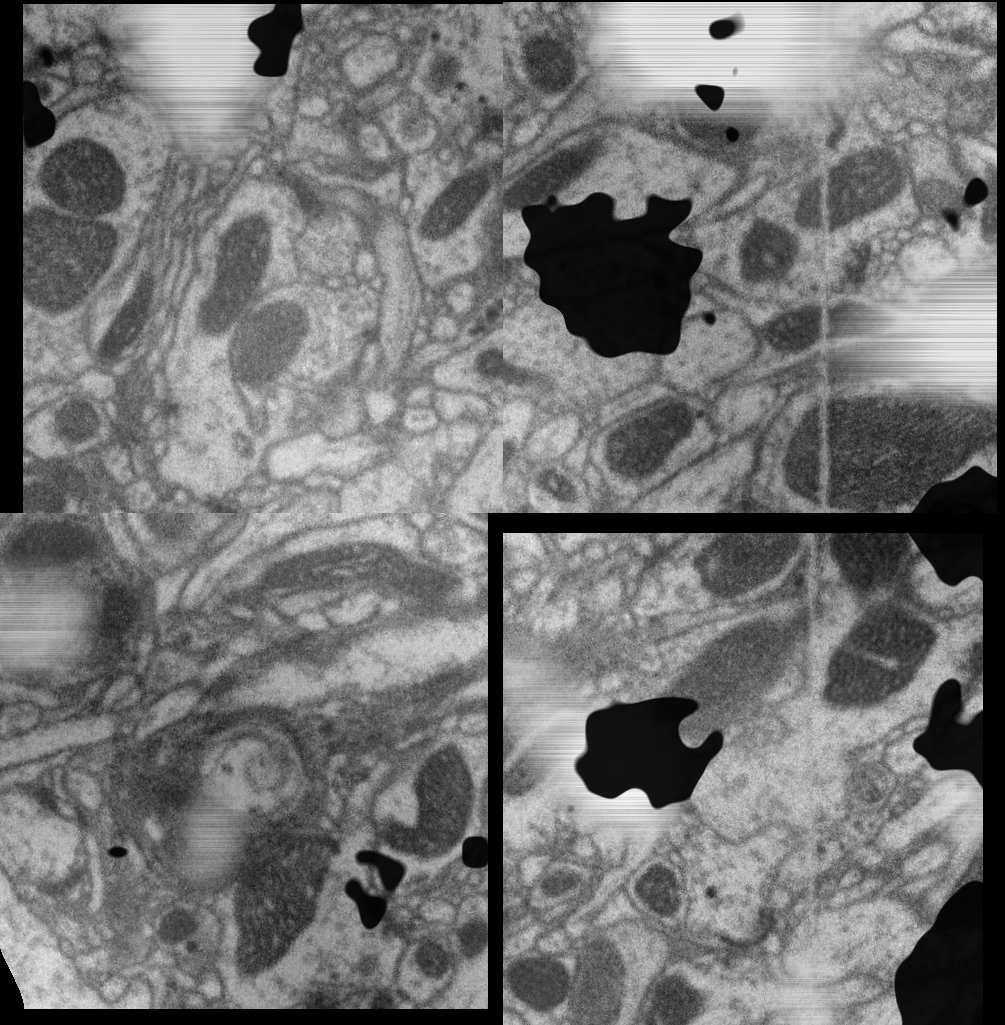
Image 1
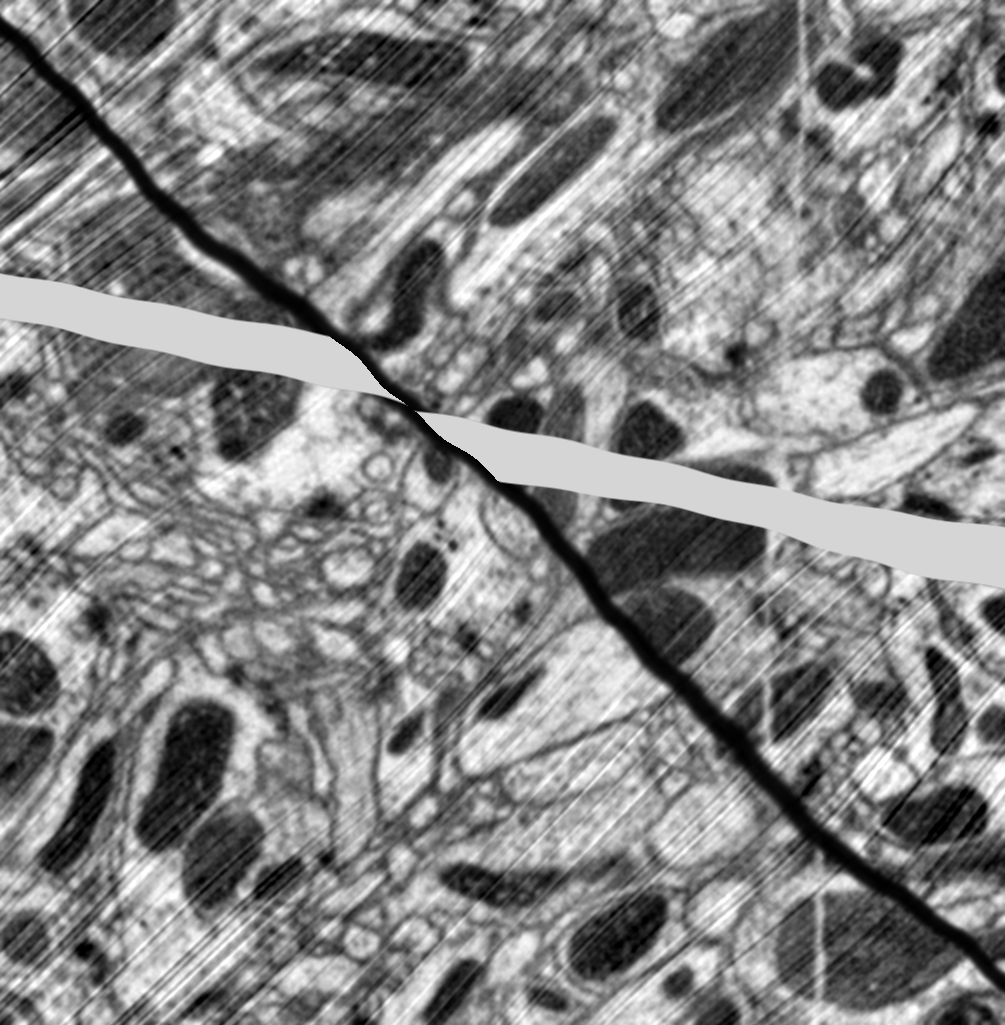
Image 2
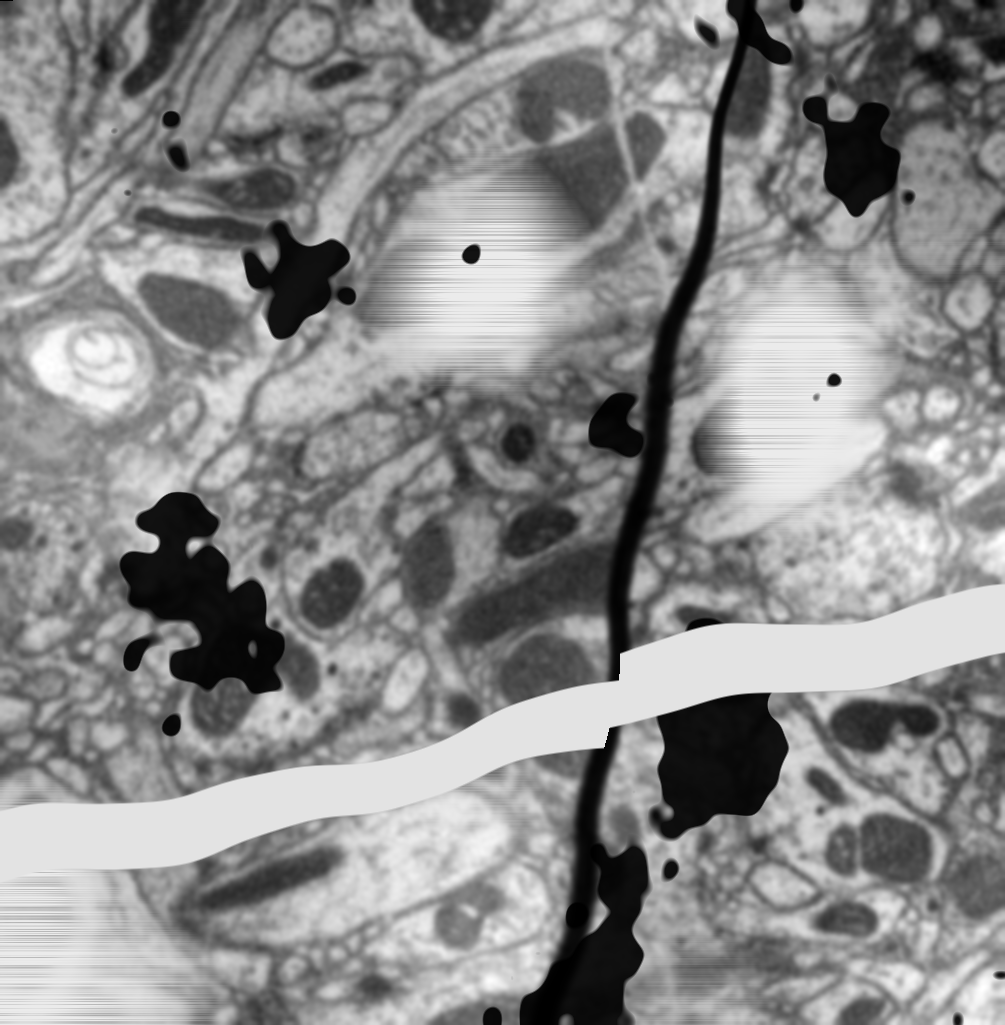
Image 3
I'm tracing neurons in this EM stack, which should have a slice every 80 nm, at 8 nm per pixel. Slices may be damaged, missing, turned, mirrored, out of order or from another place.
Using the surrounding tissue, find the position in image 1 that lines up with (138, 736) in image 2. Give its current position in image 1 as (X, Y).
(193, 235)

